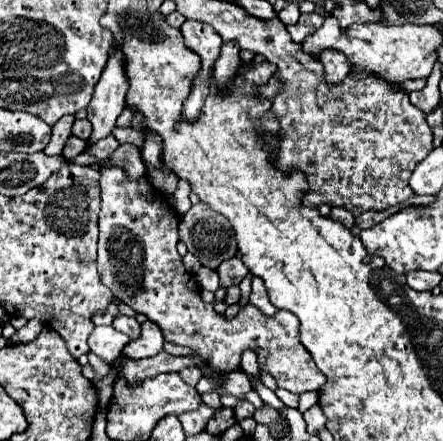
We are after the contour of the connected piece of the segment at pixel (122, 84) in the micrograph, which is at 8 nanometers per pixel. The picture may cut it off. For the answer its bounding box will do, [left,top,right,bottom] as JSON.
[87,47,129,141]

